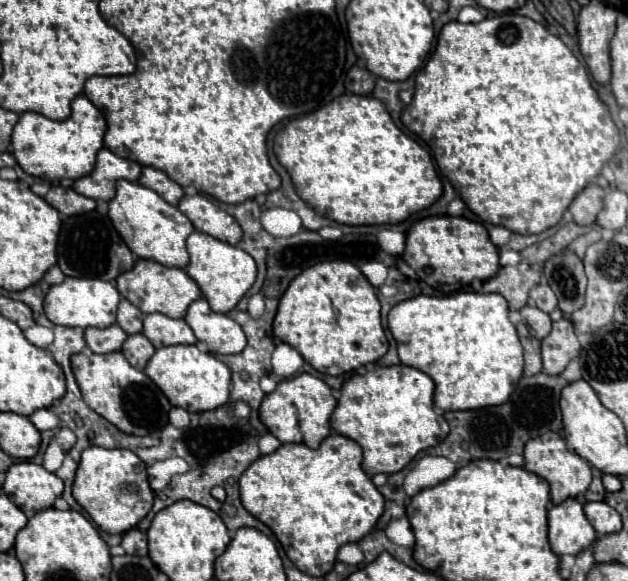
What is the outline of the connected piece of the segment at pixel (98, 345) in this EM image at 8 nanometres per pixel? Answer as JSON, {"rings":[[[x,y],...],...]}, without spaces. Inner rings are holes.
{"rings":[[[111,324],[107,328],[87,328],[85,342],[95,354],[109,354],[121,350],[127,334],[121,330],[119,324]]]}

